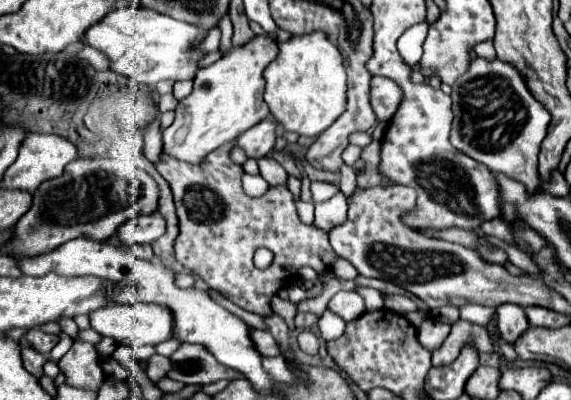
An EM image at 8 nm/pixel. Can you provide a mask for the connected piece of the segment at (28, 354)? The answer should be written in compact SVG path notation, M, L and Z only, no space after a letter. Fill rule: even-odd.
M23 346L21 356L23 356L25 370L31 372L35 378L41 378L43 376L43 364L47 362L47 358L39 352L33 352L33 348L29 348L29 346Z

